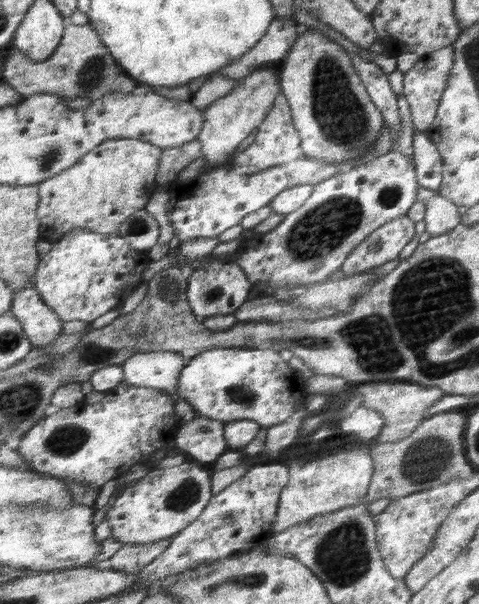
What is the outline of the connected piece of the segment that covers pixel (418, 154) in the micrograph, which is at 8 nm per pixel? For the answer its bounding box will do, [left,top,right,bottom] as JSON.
[413,129,443,190]

